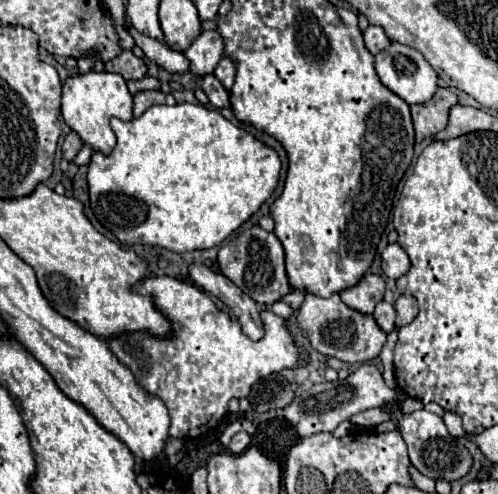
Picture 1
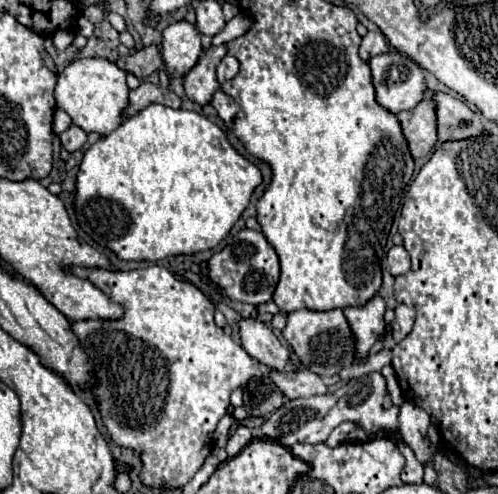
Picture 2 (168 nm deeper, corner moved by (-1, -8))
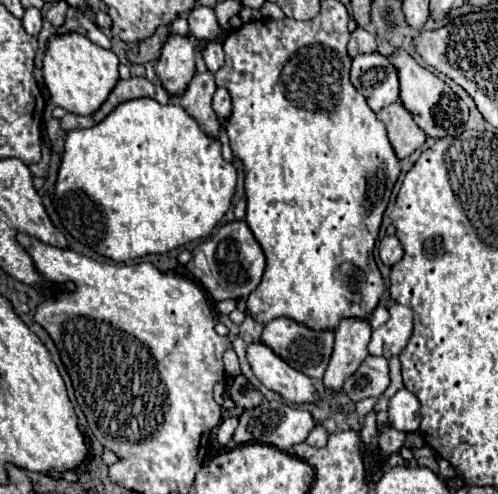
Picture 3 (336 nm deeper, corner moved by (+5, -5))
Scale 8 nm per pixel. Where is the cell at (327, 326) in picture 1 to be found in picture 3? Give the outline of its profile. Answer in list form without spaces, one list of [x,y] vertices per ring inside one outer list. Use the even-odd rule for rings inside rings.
[[[278,317],[278,319],[272,319],[270,323],[266,323],[264,333],[262,333],[262,343],[272,347],[294,369],[306,373],[312,379],[322,379],[322,375],[330,363],[330,357],[332,357],[334,331],[314,331],[302,323],[296,323],[294,319]]]

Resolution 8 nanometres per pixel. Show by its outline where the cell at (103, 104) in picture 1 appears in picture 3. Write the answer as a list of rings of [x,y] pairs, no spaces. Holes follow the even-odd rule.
[[[68,33],[64,37],[50,39],[44,55],[42,71],[44,71],[46,89],[50,94],[44,112],[44,123],[52,118],[52,110],[55,107],[62,107],[68,113],[76,113],[76,115],[96,113],[120,79],[116,53],[94,45],[84,35],[78,35],[78,33]]]

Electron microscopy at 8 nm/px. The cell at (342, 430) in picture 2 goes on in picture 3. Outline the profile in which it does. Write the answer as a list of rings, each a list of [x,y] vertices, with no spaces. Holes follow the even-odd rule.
[[[316,427],[316,429],[308,435],[306,443],[312,445],[312,447],[324,447],[324,445],[328,445],[328,437],[330,437],[330,433],[328,433],[324,427]]]

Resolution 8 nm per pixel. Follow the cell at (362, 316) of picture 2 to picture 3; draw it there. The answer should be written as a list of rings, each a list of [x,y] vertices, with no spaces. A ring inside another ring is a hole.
[[[346,317],[336,329],[336,343],[330,365],[324,373],[324,387],[340,391],[342,383],[360,367],[368,357],[368,343],[372,337],[372,327],[368,319]]]

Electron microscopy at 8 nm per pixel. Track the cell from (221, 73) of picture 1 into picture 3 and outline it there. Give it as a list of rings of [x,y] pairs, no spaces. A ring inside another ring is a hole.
[[[208,43],[208,47],[204,49],[204,61],[210,73],[216,73],[222,65],[224,65],[224,51],[220,43]]]

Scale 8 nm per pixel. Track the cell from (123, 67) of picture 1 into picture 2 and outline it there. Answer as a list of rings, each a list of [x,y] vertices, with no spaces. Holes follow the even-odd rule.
[[[150,44],[144,46],[142,50],[134,50],[126,56],[120,56],[120,60],[116,62],[122,70],[132,72],[138,78],[146,78],[150,76],[154,70],[158,70],[162,66],[162,54],[160,54],[160,46]]]

